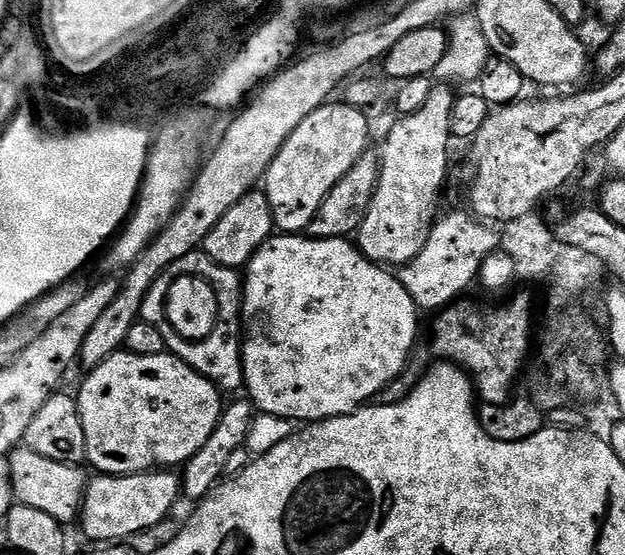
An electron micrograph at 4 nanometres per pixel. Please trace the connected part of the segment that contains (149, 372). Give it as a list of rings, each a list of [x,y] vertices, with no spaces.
[[[122,350],[111,354],[86,376],[89,377],[82,382],[81,393],[75,396],[87,438],[85,458],[97,467],[98,473],[107,476],[133,476],[136,472],[173,466],[169,464],[184,465],[211,438],[211,430],[215,430],[223,411],[219,389],[172,354],[140,356]]]

